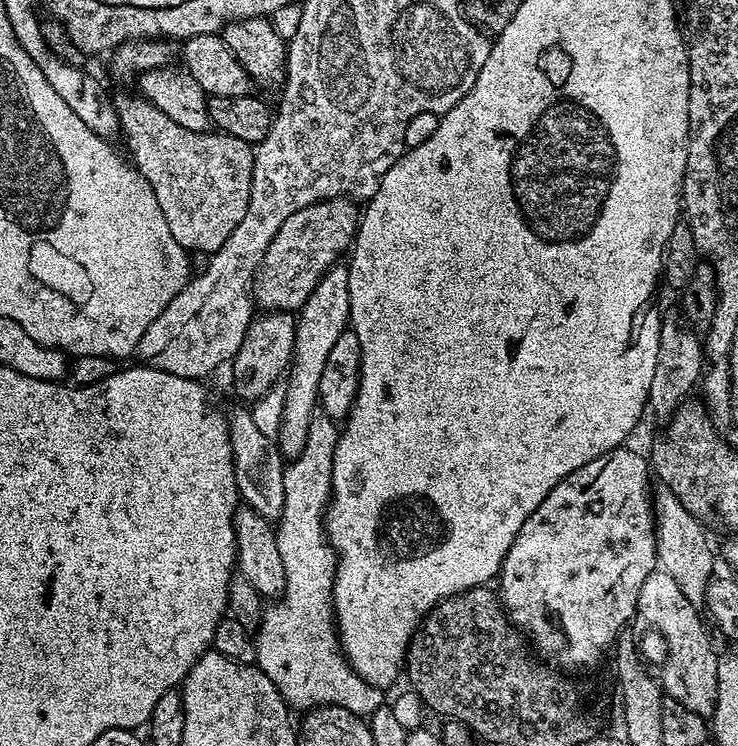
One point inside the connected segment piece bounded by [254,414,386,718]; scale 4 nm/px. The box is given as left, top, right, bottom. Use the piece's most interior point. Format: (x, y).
(297, 645)

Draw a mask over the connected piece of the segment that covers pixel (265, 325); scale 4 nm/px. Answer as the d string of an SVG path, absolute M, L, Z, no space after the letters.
M264 310L253 315L252 325L246 330L246 338L242 338L242 346L238 354L230 362L232 368L232 384L244 402L252 402L267 394L271 388L277 387L276 379L287 373L292 362L294 338L296 337L296 316L291 312L273 312Z

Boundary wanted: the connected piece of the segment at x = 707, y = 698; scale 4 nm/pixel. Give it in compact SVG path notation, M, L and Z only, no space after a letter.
M663 570L652 572L650 578L642 582L636 616L644 619L650 627L657 628L668 647L668 661L658 673L659 683L666 695L682 702L686 710L694 710L694 714L708 718L716 708L718 652L712 649L712 640L696 612L699 612L697 605L688 601L686 594L678 590L678 582L674 582L674 578L670 578L670 574Z

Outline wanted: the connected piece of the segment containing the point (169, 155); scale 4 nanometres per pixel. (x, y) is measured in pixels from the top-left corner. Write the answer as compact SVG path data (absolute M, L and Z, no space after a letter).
M115 93L113 104L119 116L122 140L125 140L130 152L129 159L151 187L171 236L189 253L204 252L203 255L208 256L216 252L246 214L253 182L253 147L240 138L221 131L194 131L183 128L135 93Z

